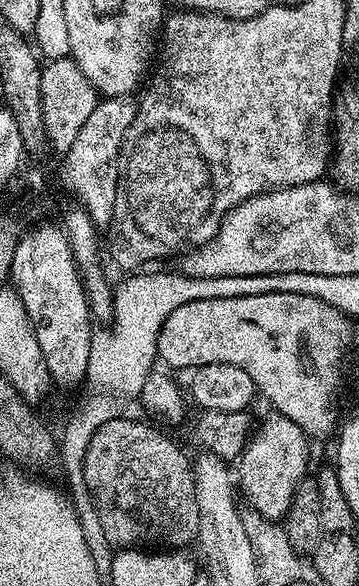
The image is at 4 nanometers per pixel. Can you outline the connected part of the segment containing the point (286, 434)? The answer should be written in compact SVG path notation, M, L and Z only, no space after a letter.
M273 413L270 416L270 419L265 419L262 423L260 420L259 430L246 443L236 464L235 475L239 480L240 494L243 499L245 494L248 506L263 517L281 521L295 497L295 489L301 484L301 480L306 478L310 440L305 432L299 429L299 425L295 425L295 421L291 421L286 415Z

